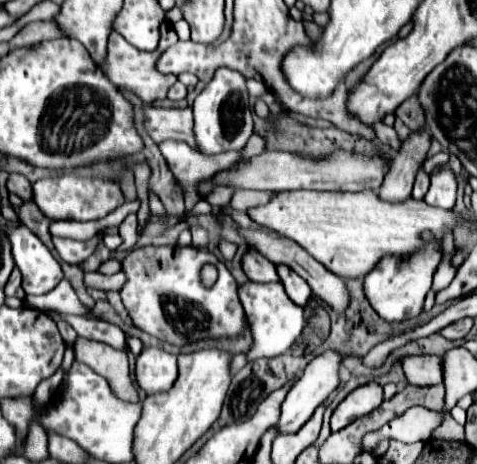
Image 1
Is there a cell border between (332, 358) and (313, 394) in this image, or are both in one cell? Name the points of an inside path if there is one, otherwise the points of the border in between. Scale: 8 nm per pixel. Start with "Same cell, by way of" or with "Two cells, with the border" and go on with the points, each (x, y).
Same cell, by way of (318, 376)

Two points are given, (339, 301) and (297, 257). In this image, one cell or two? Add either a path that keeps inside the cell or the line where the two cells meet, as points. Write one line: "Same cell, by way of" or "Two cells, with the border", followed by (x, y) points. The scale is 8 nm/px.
Same cell, by way of (321, 280)

